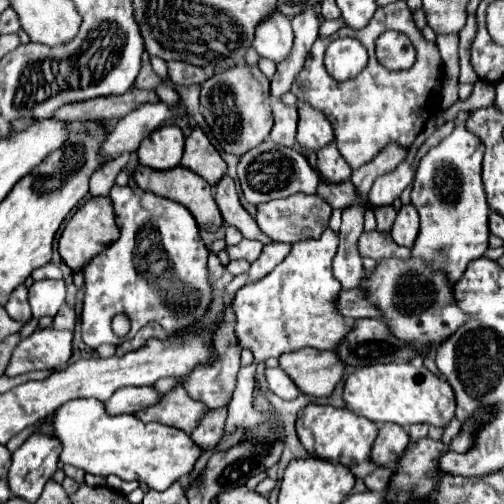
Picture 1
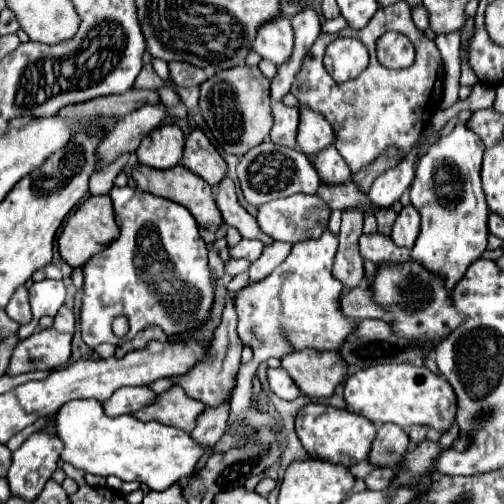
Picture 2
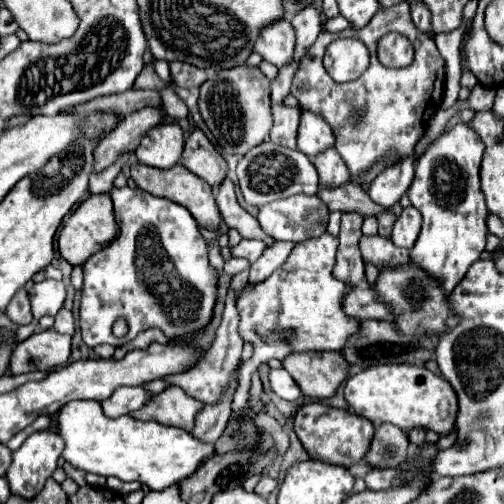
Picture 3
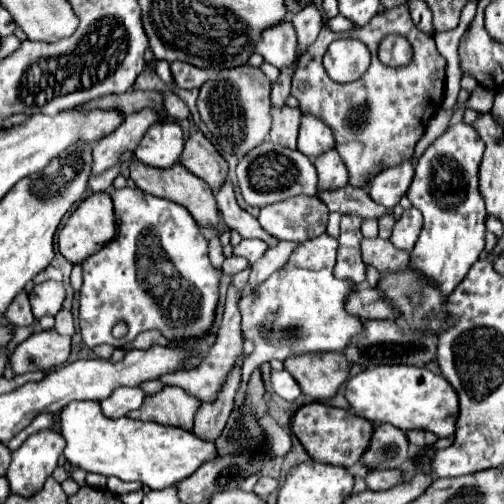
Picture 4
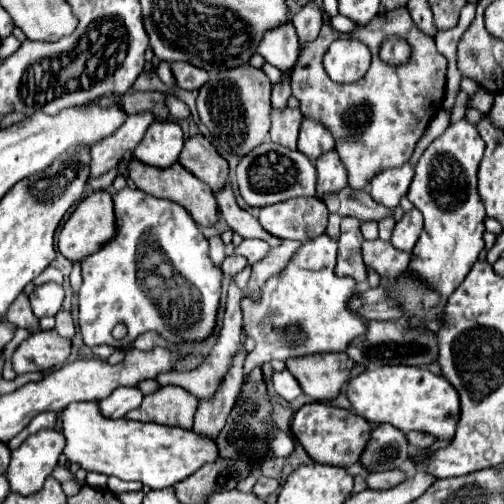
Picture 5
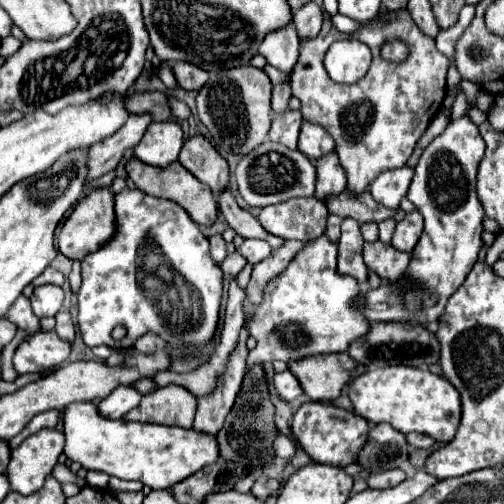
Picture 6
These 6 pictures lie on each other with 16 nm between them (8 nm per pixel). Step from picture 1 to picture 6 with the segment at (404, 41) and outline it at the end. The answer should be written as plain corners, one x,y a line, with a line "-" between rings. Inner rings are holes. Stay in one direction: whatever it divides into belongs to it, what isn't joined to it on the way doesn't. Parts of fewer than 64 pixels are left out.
392,38
382,46
382,58
388,62
402,62
408,58
408,46
402,40

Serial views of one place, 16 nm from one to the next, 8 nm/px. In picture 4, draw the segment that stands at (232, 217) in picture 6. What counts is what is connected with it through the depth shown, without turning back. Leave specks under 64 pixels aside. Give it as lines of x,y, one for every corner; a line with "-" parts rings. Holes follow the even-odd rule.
226,180
226,182
220,186
220,190
216,192
216,202
218,202
220,214
222,214
224,222
228,224
228,228
236,230
242,238
258,238
258,240
264,240
268,246
278,244
276,238
268,236
268,234
260,228
258,220
256,220
252,214
248,214
246,210
242,210
242,208
238,206
236,196
234,196
234,186
232,186
230,180

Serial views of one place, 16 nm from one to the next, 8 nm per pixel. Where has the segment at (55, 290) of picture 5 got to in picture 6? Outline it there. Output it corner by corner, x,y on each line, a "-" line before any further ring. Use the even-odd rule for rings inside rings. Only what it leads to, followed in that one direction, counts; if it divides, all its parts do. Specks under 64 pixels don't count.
42,284
42,286
36,286
34,292
32,292
32,296
30,296
32,310
34,310
34,314
38,318
56,316
56,312
62,306
62,300
64,300
64,290
58,284

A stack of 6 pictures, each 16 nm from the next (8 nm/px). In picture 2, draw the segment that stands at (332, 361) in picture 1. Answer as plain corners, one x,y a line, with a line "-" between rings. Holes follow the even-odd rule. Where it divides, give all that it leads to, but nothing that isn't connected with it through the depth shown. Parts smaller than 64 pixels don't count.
292,352
282,356
282,370
290,374
302,394
328,398
346,376
346,362
336,352

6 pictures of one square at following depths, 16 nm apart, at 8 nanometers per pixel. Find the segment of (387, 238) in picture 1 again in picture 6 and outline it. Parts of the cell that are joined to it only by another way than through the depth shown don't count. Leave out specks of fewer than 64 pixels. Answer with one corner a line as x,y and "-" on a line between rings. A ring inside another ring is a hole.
382,240
364,242
364,262
370,270
374,270
380,278
396,280
400,278
410,262
410,254
396,252
392,244
384,244

